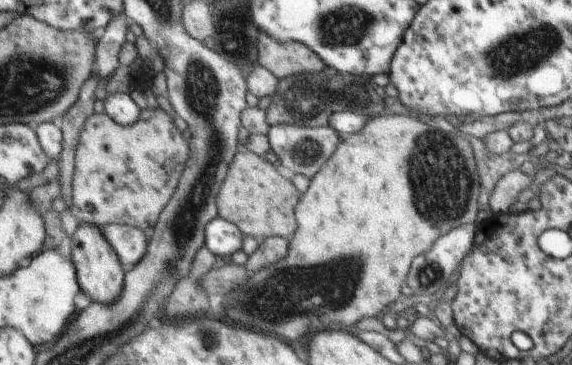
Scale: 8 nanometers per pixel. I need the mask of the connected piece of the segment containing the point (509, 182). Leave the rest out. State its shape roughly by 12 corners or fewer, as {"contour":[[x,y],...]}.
{"contour":[[520,169],[502,177],[490,197],[494,215],[508,213],[532,177]]}

